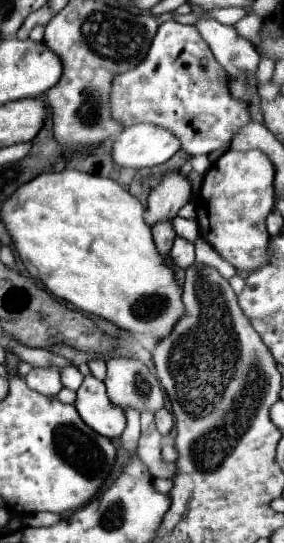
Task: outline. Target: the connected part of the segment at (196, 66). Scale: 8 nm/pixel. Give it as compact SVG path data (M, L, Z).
M173 20L159 26L153 38L153 44L147 52L147 58L137 68L115 76L113 92L111 92L111 108L113 108L115 120L123 122L125 126L151 122L161 128L167 128L181 140L183 150L191 156L197 156L197 154L209 156L215 150L229 148L231 142L235 140L235 134L239 134L239 130L245 124L253 122L251 112L245 104L247 102L233 98L229 74L223 70L223 66L219 66L219 62L215 62L211 48L207 46L207 42L203 42L197 28L185 26Z

